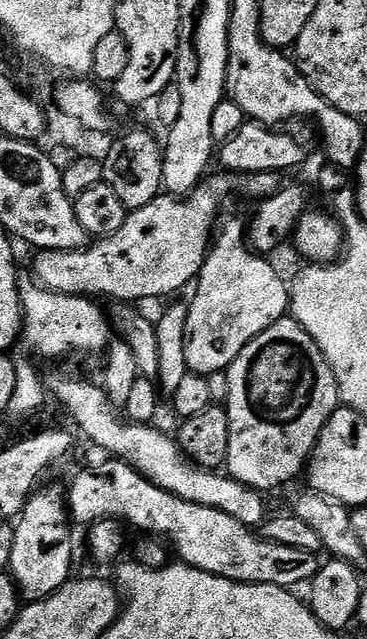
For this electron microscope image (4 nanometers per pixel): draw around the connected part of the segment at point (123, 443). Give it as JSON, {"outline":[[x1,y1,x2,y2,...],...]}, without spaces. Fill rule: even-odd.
{"outline":[[55,378,49,382,49,390,67,409,67,414,79,425,79,430,95,446,104,450,104,455,112,459,128,462,138,474,145,476,157,488,177,496,181,500,189,500,193,504,201,504,209,508,217,508,221,512,229,512,233,520,241,520,241,524,252,528,262,527,269,511,263,503,264,495,258,490,236,482,230,476,214,470,205,470,187,460,187,455,179,448,178,441,167,434,162,434,151,424,136,424,124,420,107,399,107,391,102,385,82,382,79,378]]}

